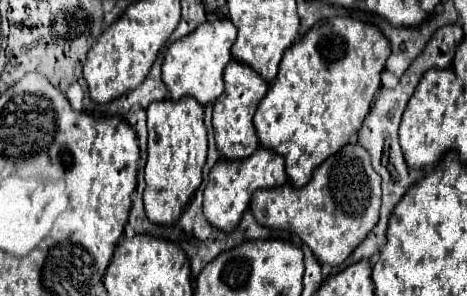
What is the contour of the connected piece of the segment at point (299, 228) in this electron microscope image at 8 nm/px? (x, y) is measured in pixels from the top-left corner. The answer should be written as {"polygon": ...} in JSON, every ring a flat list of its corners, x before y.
{"polygon":[[346,144,338,154,330,156,314,170,306,186,296,188,284,184,280,188,256,190,250,200,250,212,262,226,288,230,300,236,318,262,336,266,344,262,376,226,380,194,380,176,372,168,368,150,360,144]]}

